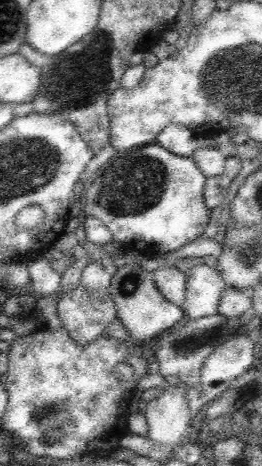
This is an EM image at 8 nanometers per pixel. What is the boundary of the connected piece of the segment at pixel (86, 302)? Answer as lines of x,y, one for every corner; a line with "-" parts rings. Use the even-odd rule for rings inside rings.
78,286
68,293
63,292
57,301
63,327
79,346
105,334
105,328
116,319
116,308
109,294
99,300

